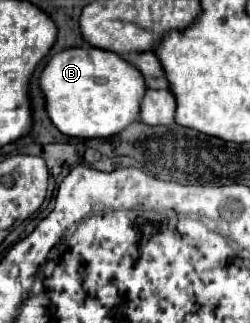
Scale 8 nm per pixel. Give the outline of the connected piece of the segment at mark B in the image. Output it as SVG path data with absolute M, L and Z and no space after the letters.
M74 47L74 49L54 53L38 77L38 87L44 93L46 113L52 125L60 133L68 137L78 137L78 139L100 139L100 137L118 135L130 123L138 121L140 101L142 101L142 95L146 93L144 79L136 67L126 63L120 55L112 51L100 51L96 47Z

